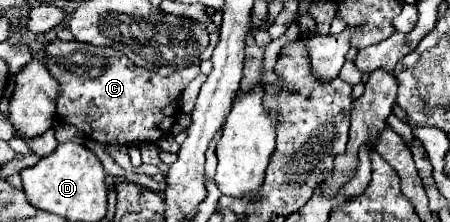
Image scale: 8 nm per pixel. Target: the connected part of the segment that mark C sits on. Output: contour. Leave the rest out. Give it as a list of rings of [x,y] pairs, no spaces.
[[[54,40],[46,44],[44,64],[60,82],[60,98],[56,98],[58,116],[102,144],[158,142],[176,122],[180,92],[200,74],[199,66],[189,65],[162,78],[156,72],[134,68],[130,58],[112,48],[78,40]]]

